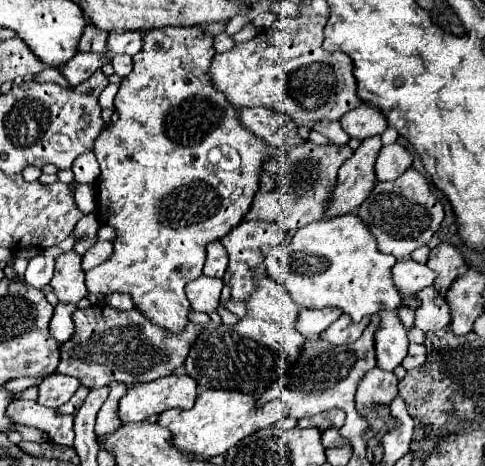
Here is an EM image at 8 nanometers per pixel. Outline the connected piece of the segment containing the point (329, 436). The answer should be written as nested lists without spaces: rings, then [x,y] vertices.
[[[328,428],[322,432],[322,446],[324,448],[338,448],[338,446],[346,446],[346,444],[350,444],[350,442],[348,442],[348,438],[344,438],[340,434],[338,428]]]

